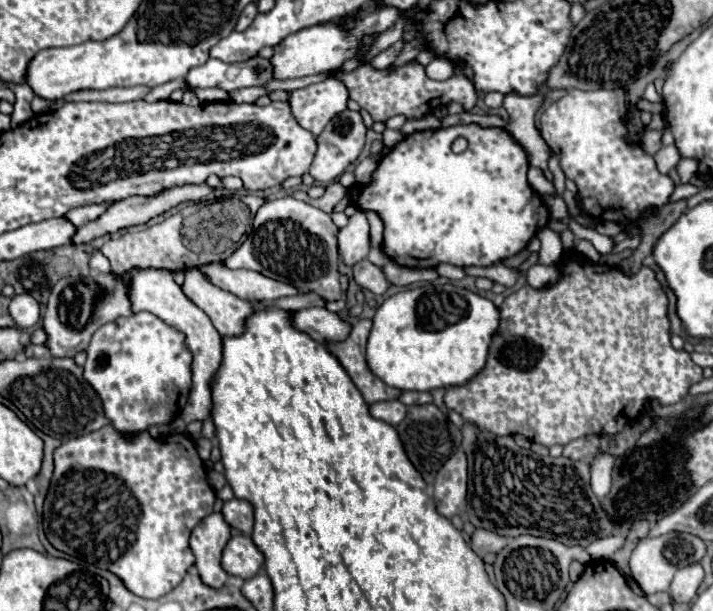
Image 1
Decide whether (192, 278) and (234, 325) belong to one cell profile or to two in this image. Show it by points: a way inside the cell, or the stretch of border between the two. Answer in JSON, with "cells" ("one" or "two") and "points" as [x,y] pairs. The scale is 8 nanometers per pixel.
{"cells":"one","points":[[214,299]]}

